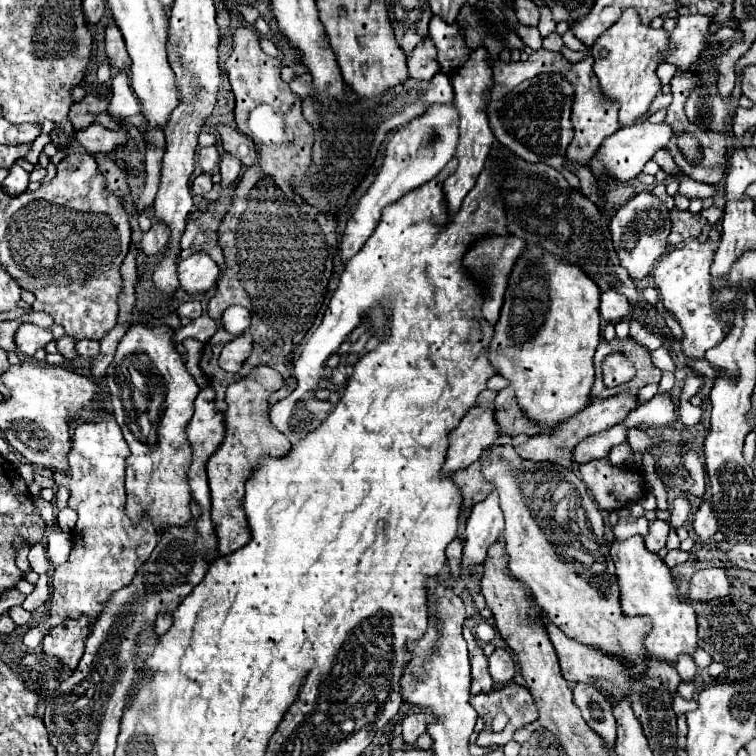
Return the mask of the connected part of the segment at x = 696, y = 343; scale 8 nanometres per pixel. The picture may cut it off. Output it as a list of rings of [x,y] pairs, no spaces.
[[[689,240],[681,248],[673,248],[663,254],[651,274],[661,294],[665,310],[673,314],[683,328],[683,352],[696,360],[701,359],[705,350],[717,346],[725,338],[727,330],[731,328],[733,308],[737,304],[737,300],[733,300],[725,310],[715,308],[715,288],[711,278],[713,256],[715,250],[711,244],[701,240]]]

